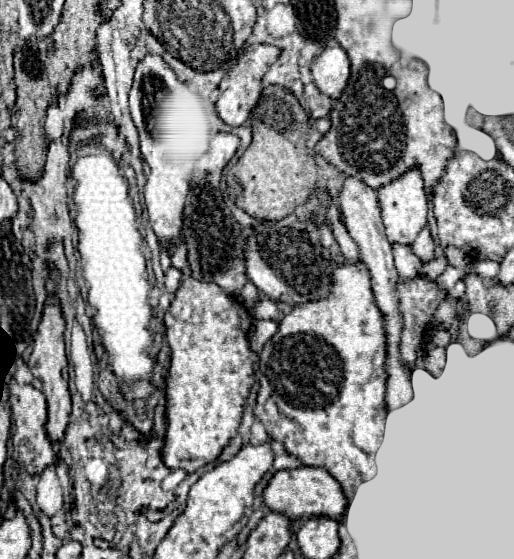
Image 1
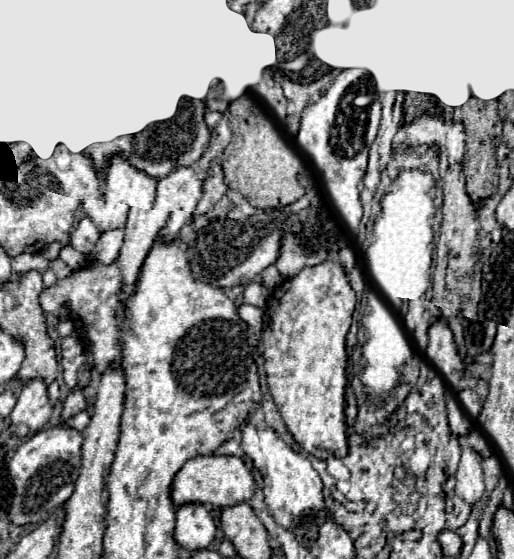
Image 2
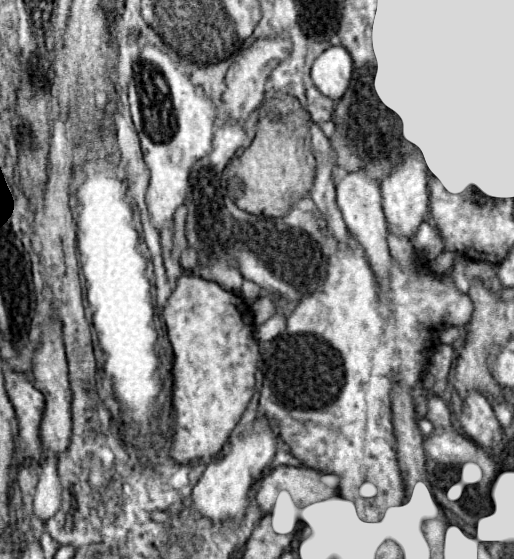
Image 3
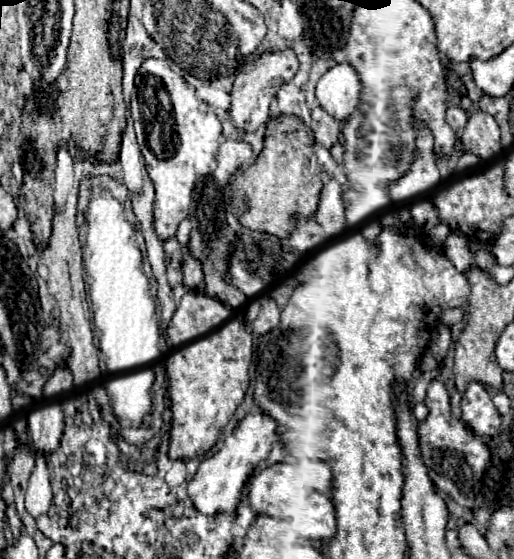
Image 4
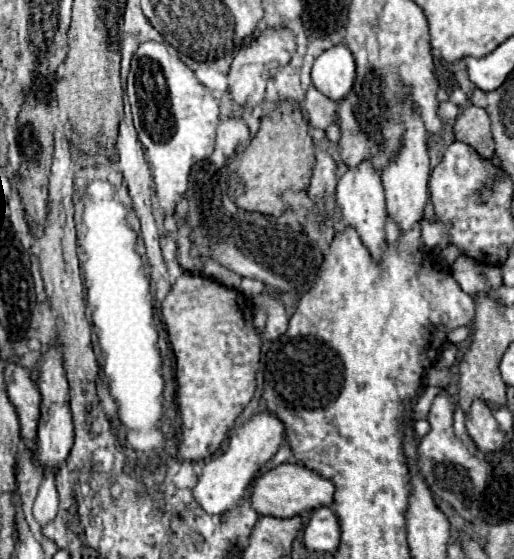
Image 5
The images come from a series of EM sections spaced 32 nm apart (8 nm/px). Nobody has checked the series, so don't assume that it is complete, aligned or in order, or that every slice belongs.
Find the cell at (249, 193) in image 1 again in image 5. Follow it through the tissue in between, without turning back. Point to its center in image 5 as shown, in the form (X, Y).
(281, 158)

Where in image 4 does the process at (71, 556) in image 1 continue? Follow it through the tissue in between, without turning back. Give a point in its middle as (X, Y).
(56, 556)

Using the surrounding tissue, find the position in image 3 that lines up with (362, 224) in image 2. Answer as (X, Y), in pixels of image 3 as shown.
(144, 208)

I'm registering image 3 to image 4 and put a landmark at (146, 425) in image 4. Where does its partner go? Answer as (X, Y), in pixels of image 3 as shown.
(154, 431)

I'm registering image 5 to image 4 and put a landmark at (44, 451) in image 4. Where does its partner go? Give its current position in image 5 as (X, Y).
(53, 460)

